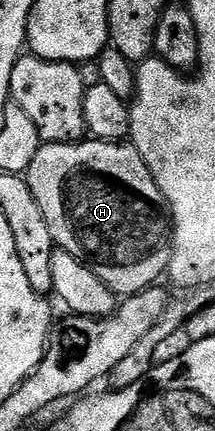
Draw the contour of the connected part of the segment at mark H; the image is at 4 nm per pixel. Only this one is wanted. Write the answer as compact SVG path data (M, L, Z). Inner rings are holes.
M95 139L70 145L44 143L38 155L34 155L34 163L30 163L26 176L57 246L83 261L112 293L130 298L153 288L159 282L156 280L167 274L174 244L172 214L158 183L154 183L154 175L150 175L142 155L138 155L131 143Z

